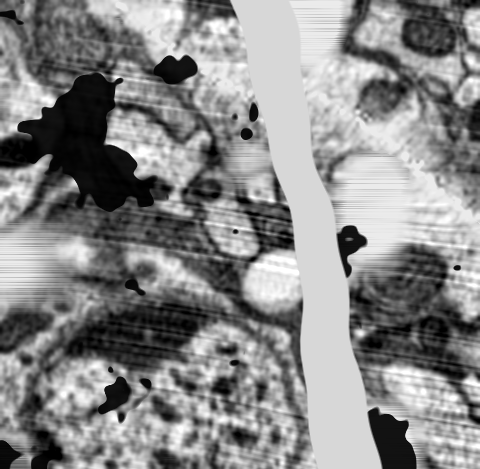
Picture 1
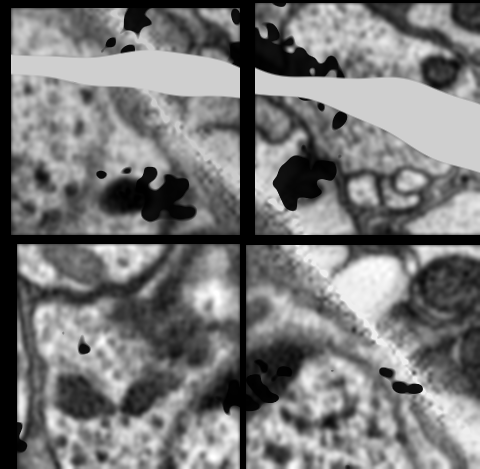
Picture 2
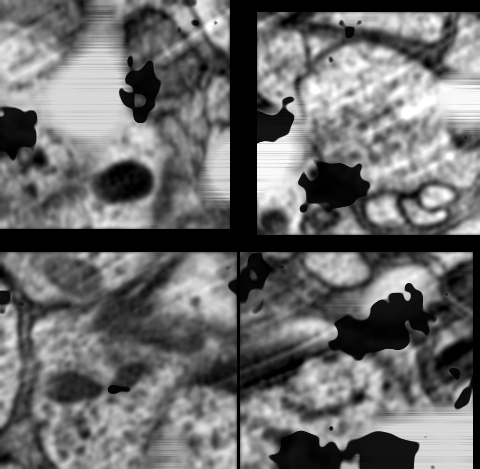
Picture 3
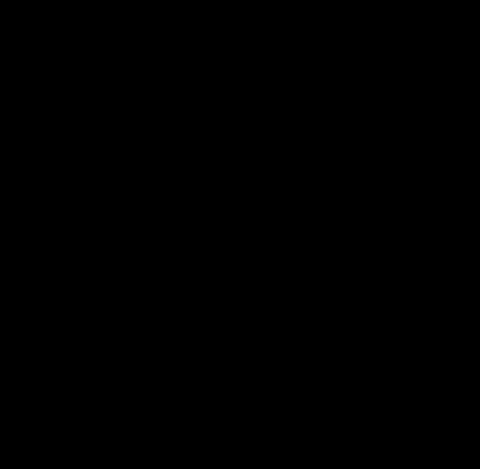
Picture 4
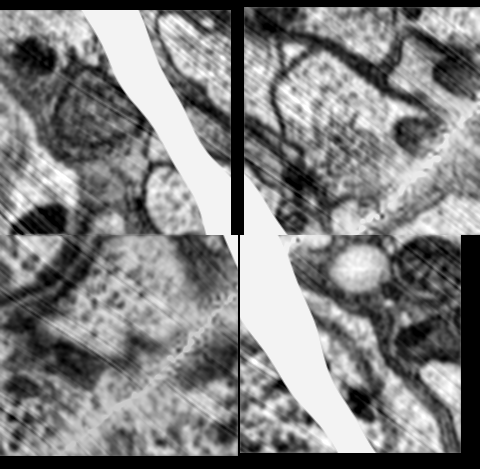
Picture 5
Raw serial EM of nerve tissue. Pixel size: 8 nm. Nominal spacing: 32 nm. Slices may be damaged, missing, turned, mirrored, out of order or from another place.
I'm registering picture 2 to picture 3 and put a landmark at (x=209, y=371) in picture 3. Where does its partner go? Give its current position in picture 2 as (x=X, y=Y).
(x=220, y=389)

